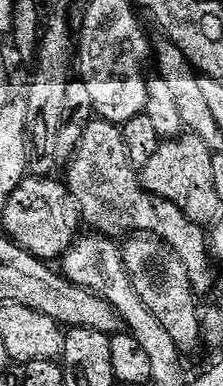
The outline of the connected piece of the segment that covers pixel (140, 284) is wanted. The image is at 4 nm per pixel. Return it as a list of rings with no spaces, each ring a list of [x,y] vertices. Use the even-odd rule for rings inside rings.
[[[138,233],[128,237],[122,243],[121,249],[123,263],[133,280],[133,288],[137,288],[139,301],[142,302],[148,314],[157,316],[157,320],[161,320],[161,328],[165,328],[165,332],[169,332],[169,337],[173,339],[173,344],[177,344],[180,355],[187,356],[187,354],[193,353],[203,342],[203,324],[200,307],[195,307],[197,295],[194,288],[191,287],[189,272],[185,268],[185,264],[171,249],[164,246],[159,238],[154,238],[152,234]]]

